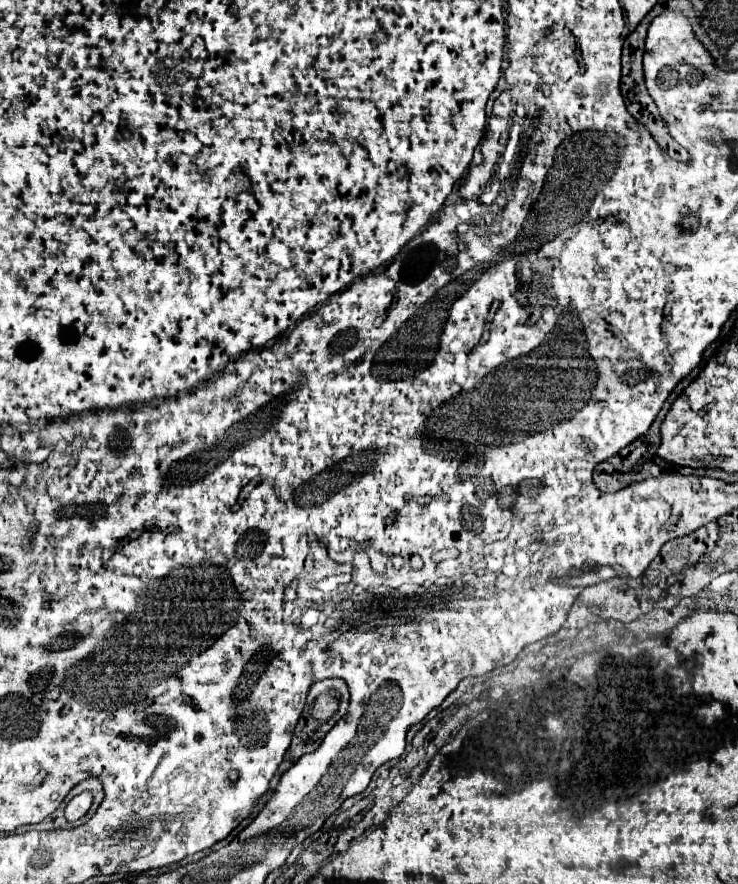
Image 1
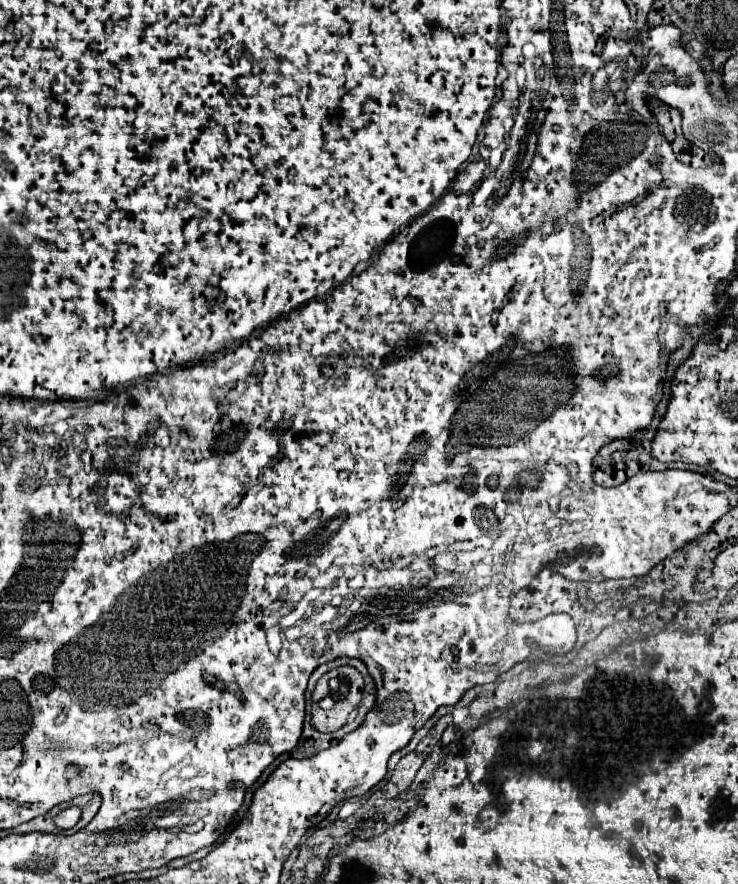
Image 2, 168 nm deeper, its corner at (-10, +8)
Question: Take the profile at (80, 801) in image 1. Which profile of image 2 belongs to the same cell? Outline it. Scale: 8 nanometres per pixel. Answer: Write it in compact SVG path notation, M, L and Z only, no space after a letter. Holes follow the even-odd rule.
M66 808L60 814L56 814L56 818L54 818L56 826L62 830L70 830L78 820L80 820L80 808Z

